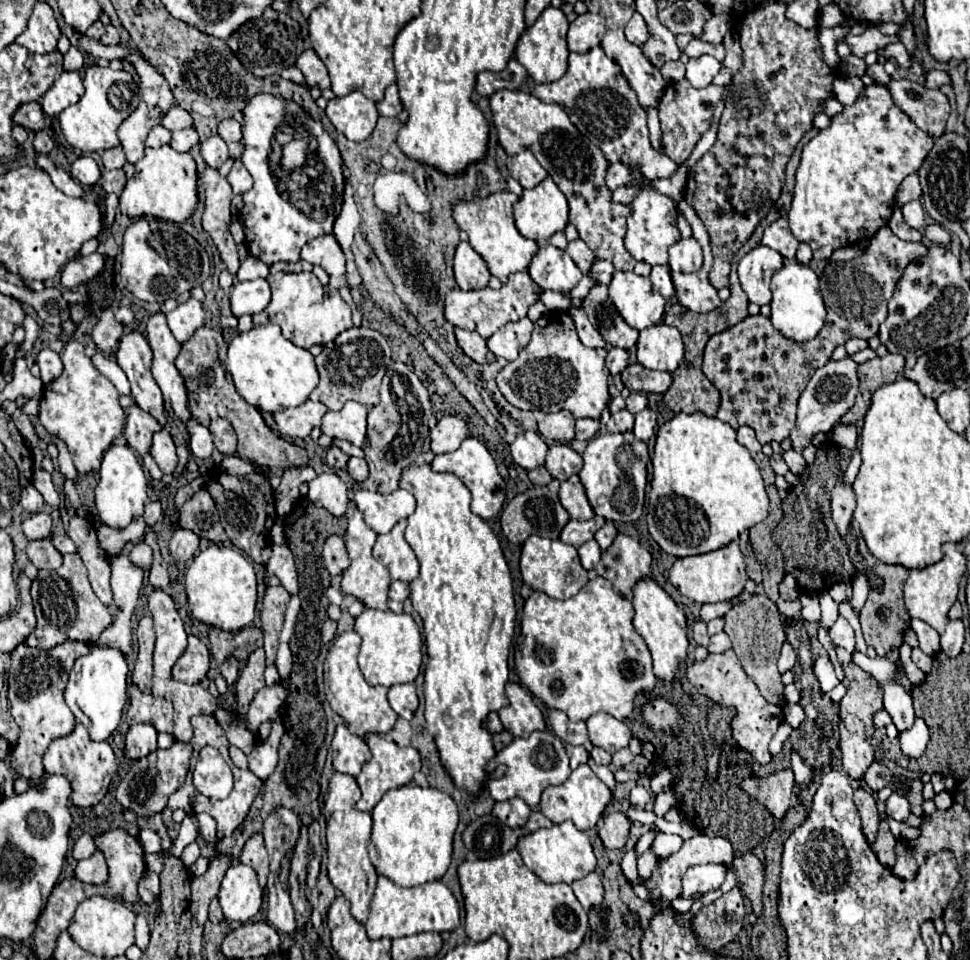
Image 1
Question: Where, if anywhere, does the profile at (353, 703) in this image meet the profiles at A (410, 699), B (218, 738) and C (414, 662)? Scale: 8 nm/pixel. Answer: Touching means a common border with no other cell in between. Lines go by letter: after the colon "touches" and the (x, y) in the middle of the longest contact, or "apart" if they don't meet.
A: touches (392, 708)
B: apart
C: touches (358, 663)

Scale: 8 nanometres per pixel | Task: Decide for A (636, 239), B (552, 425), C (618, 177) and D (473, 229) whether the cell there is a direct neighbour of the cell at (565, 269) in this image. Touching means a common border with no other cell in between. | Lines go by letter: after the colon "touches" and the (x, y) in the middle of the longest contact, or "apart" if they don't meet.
A: apart
B: apart
C: apart
D: touches (532, 257)

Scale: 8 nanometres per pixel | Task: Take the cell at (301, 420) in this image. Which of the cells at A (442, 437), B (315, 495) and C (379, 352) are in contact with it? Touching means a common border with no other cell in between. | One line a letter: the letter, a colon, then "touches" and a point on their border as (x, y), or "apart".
A: apart
B: apart
C: touches (319, 402)

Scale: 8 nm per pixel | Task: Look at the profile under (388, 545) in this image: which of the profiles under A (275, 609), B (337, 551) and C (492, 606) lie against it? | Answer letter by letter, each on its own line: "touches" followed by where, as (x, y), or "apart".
A: apart
B: apart
C: touches (412, 550)

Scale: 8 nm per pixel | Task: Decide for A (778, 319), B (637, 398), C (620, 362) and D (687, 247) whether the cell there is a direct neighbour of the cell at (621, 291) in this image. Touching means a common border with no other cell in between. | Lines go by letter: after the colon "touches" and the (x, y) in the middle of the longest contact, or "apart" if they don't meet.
A: apart
B: apart
C: apart
D: apart

